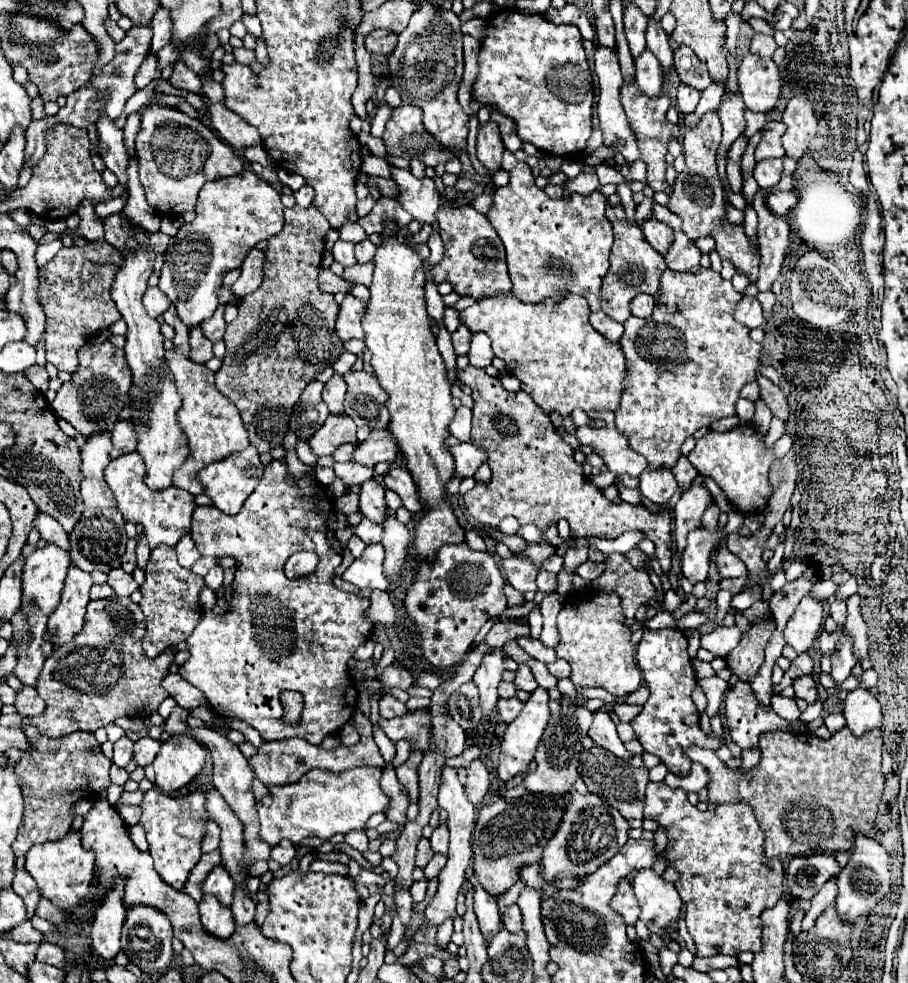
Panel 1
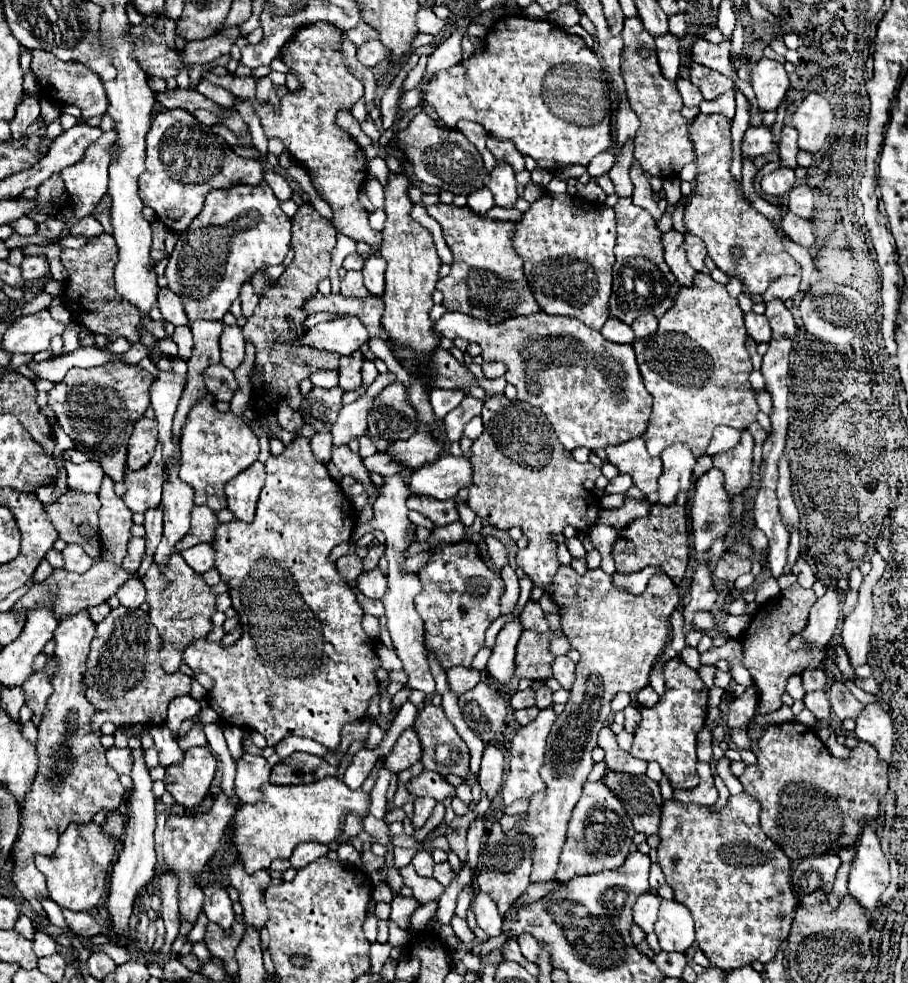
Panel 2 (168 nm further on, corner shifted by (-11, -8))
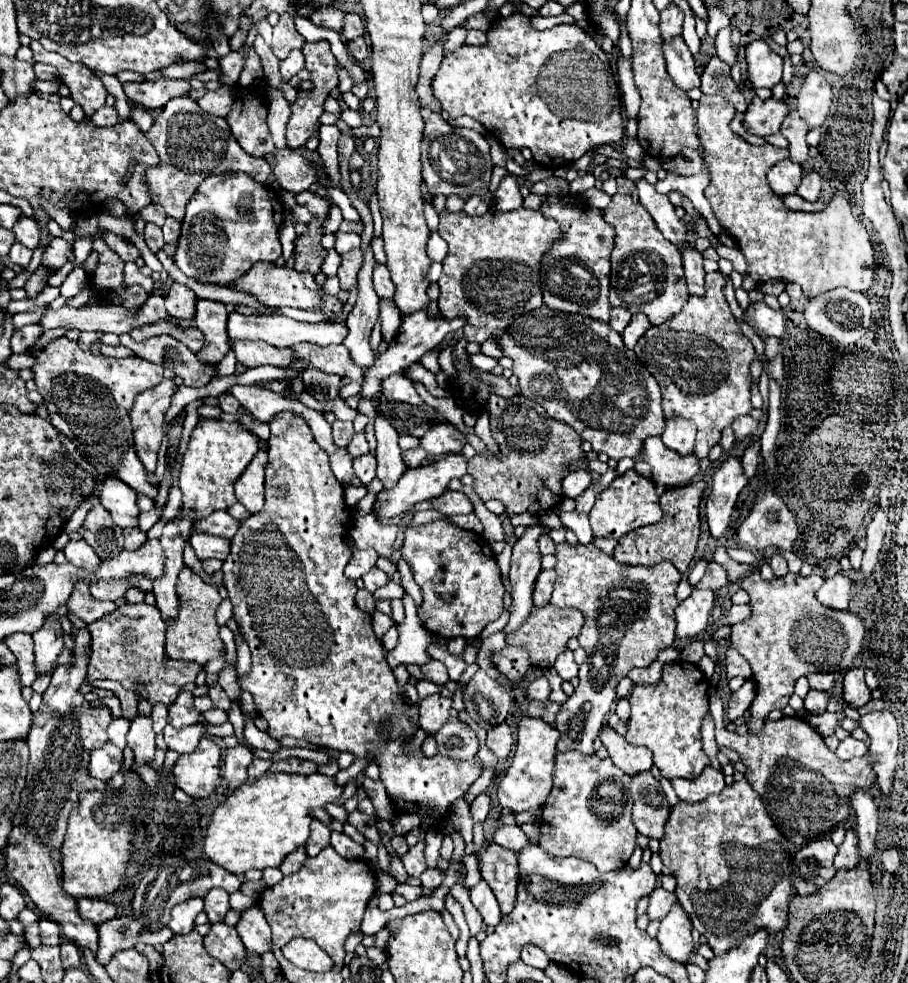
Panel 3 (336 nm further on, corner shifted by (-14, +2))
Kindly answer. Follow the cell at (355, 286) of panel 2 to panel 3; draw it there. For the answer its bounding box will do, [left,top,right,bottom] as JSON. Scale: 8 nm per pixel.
[338,249,364,291]

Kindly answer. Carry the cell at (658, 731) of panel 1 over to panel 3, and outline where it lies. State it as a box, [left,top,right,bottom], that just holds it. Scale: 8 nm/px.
[626,661,710,779]

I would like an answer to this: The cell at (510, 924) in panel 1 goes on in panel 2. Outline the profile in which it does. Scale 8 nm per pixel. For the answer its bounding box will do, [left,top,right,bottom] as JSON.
[519,937,541,963]

